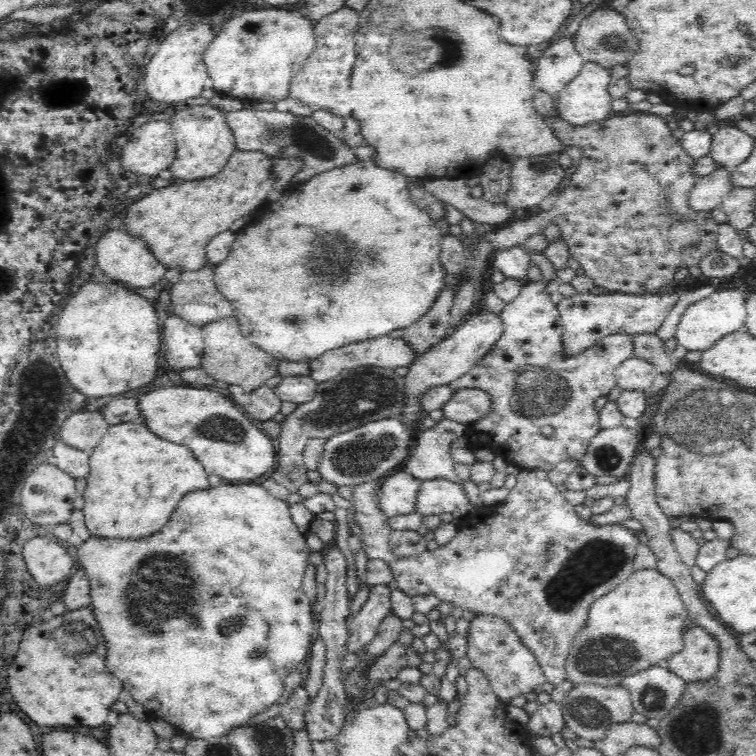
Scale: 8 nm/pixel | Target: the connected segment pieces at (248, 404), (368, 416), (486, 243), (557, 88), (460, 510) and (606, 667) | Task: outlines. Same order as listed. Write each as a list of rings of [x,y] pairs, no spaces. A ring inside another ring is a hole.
[[[230,385],[227,388],[232,394],[232,400],[248,416],[256,422],[273,420],[280,412],[282,402],[277,398],[272,388],[263,385],[254,392],[246,393],[238,385]]]
[[[350,368],[332,380],[318,383],[314,400],[300,405],[298,410],[280,423],[278,460],[271,478],[285,486],[290,493],[298,493],[300,486],[308,481],[306,473],[309,470],[303,462],[303,453],[309,439],[319,437],[328,440],[336,434],[349,432],[376,420],[399,418],[405,408],[404,398],[405,378],[390,368]]]
[[[633,112],[627,115],[608,117],[600,123],[590,123],[584,126],[574,126],[566,122],[559,115],[545,118],[547,128],[560,139],[566,147],[576,145],[583,149],[583,158],[578,168],[571,171],[566,184],[558,191],[558,199],[550,210],[540,214],[506,222],[504,228],[478,234],[476,248],[470,250],[463,260],[458,278],[451,283],[449,280],[442,288],[436,302],[424,316],[410,324],[403,331],[402,338],[413,348],[415,356],[422,356],[424,352],[438,341],[444,340],[450,332],[449,318],[451,316],[454,293],[460,279],[470,277],[474,281],[483,281],[483,276],[491,270],[491,260],[496,251],[513,246],[524,246],[526,240],[536,238],[539,230],[546,225],[558,225],[561,238],[572,257],[580,261],[585,275],[589,276],[597,286],[614,293],[646,294],[654,293],[662,286],[668,286],[674,281],[675,272],[680,267],[699,266],[700,259],[711,250],[718,249],[716,231],[718,222],[713,222],[711,212],[694,212],[689,205],[689,194],[700,180],[692,173],[694,158],[683,151],[682,141],[672,136],[672,130],[660,116],[648,113]],[[684,223],[684,234],[672,234],[669,228],[674,224]]]
[[[574,36],[555,42],[534,62],[536,62],[535,86],[552,98],[556,98],[557,94],[578,76],[585,63],[576,51]]]
[[[445,478],[423,480],[419,486],[416,513],[422,517],[450,513],[459,521],[474,511],[464,490]]]
[[[645,568],[635,570],[614,590],[594,600],[587,622],[573,638],[566,678],[574,685],[594,683],[607,687],[620,685],[626,676],[664,664],[670,656],[682,652],[689,616],[672,580],[658,569]]]

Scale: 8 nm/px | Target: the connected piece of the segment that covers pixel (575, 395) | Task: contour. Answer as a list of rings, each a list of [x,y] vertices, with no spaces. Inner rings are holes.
[[[524,278],[524,283],[520,294],[512,301],[507,303],[501,312],[502,319],[502,336],[498,338],[498,342],[493,345],[490,352],[486,353],[486,356],[482,357],[477,364],[474,364],[467,374],[462,377],[458,377],[458,380],[454,380],[449,386],[454,391],[462,390],[462,388],[478,388],[479,390],[488,392],[492,396],[492,410],[486,418],[478,420],[468,426],[465,435],[458,438],[451,448],[451,454],[454,463],[461,463],[464,465],[474,465],[475,464],[475,451],[480,449],[482,446],[490,448],[496,455],[501,455],[503,459],[509,465],[518,467],[520,470],[541,468],[546,472],[550,472],[561,461],[567,459],[576,458],[579,461],[579,465],[582,464],[582,458],[586,456],[588,452],[588,446],[590,446],[590,440],[596,437],[598,431],[601,430],[601,425],[599,424],[599,412],[595,410],[595,402],[601,396],[607,396],[615,386],[617,386],[617,381],[615,377],[616,367],[622,364],[625,360],[634,357],[633,356],[633,335],[630,334],[611,334],[610,336],[604,336],[602,340],[595,342],[590,348],[583,350],[577,355],[566,355],[566,349],[564,349],[564,343],[562,343],[562,323],[560,319],[560,311],[558,310],[558,305],[552,303],[550,300],[550,295],[546,292],[546,282],[542,281],[530,281]],[[544,426],[550,426],[554,428],[554,434],[550,437],[542,435],[542,428]]]

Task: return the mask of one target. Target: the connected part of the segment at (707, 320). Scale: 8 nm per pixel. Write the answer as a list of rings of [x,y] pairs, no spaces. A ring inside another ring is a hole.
[[[720,288],[708,297],[692,303],[685,310],[677,325],[675,338],[677,344],[681,344],[688,351],[705,351],[723,336],[743,330],[746,319],[746,296],[744,296],[744,293],[740,292],[740,290]]]

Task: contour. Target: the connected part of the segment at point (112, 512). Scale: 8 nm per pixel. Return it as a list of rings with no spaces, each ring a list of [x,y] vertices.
[[[142,418],[109,426],[105,435],[102,442],[90,450],[91,471],[87,476],[87,485],[83,494],[85,525],[91,536],[122,539],[150,536],[168,523],[174,508],[178,506],[184,494],[208,488],[209,474],[194,458],[194,454],[182,444],[172,444],[168,440],[154,436]]]

